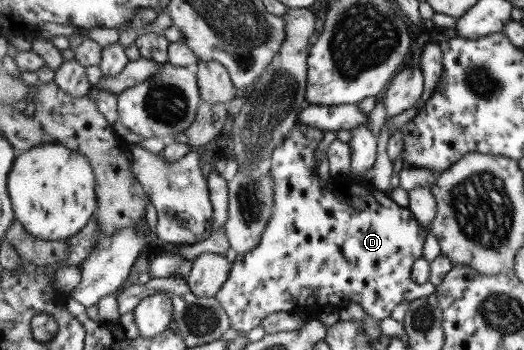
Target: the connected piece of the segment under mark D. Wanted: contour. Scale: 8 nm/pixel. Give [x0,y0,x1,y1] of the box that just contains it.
[216,122,437,332]

